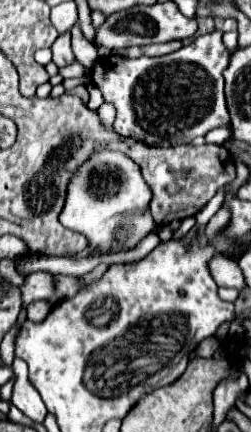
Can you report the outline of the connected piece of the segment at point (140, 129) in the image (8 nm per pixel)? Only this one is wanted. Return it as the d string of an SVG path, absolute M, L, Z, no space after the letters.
M213 31L207 35L199 35L197 39L193 39L193 43L163 57L127 59L119 55L109 55L97 59L97 63L91 69L91 81L101 89L103 99L115 105L117 119L113 123L113 129L117 133L139 139L153 147L179 145L179 143L191 143L195 137L205 135L215 127L227 125L229 117L225 107L223 75L221 75L223 69L227 67L227 61L229 61L229 51L221 41L221 33Z

